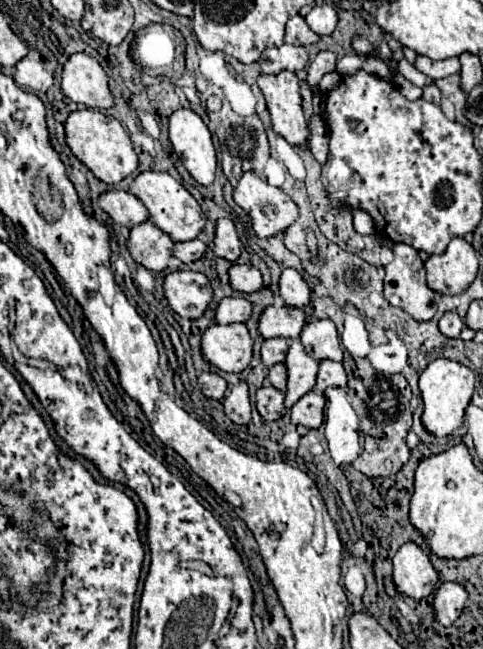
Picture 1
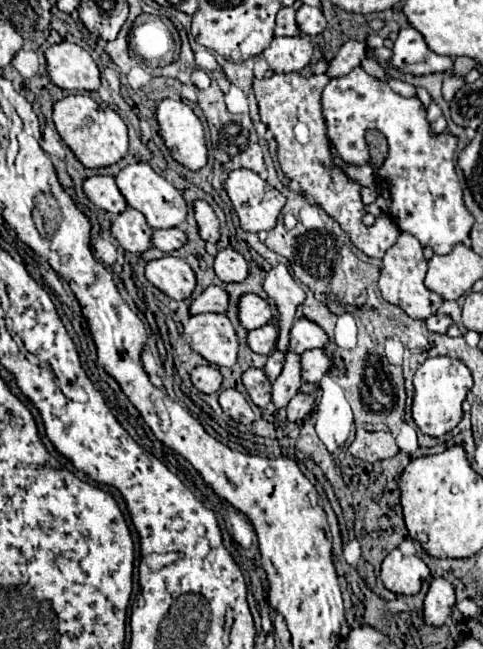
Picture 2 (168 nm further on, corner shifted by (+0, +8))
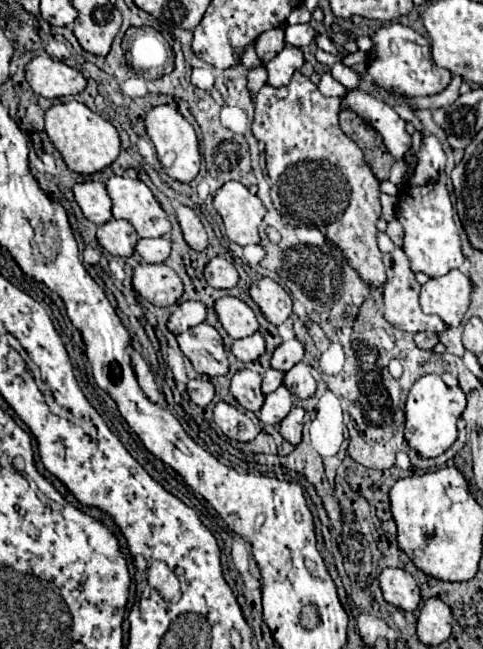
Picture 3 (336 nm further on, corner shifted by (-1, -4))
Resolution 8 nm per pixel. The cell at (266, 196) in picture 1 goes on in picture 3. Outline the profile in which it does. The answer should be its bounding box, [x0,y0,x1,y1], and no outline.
[213,180,267,246]

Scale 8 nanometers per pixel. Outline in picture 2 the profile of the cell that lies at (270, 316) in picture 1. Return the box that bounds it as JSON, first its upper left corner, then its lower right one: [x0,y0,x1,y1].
[238,294,274,330]

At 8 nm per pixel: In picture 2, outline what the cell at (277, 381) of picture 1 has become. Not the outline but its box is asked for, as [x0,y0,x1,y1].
[264,350,286,382]

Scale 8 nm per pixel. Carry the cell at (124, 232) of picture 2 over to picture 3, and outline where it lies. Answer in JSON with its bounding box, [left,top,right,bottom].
[97,220,139,258]

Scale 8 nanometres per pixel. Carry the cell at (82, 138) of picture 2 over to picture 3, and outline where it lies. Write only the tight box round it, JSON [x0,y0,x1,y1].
[45,100,121,176]

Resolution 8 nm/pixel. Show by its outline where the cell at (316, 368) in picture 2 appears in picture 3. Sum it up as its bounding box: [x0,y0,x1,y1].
[283,362,317,398]

